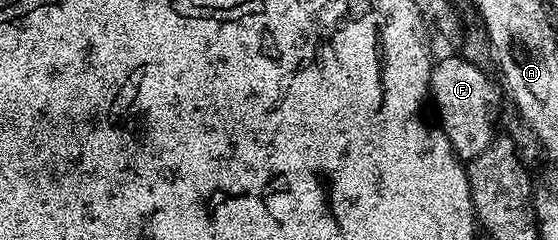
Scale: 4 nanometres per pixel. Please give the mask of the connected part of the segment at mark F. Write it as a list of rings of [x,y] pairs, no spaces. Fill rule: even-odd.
[[[465,56],[442,57],[433,62],[430,70],[429,100],[438,108],[437,124],[450,141],[454,153],[463,162],[469,163],[494,141],[500,125],[500,110],[504,104],[504,93],[478,67]]]

